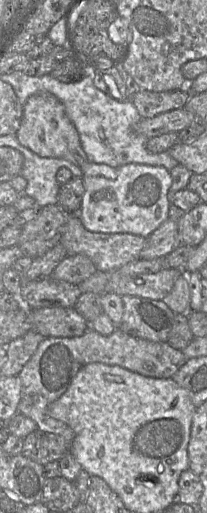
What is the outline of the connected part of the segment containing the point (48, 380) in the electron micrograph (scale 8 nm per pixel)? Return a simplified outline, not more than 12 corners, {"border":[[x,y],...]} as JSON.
{"border":[[120,328],[44,338],[18,375],[17,413],[75,434],[48,407],[90,363],[171,378],[188,359]]}

